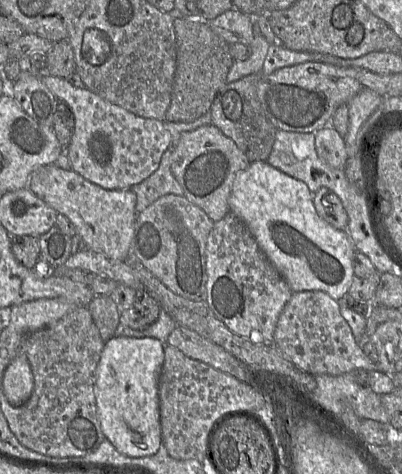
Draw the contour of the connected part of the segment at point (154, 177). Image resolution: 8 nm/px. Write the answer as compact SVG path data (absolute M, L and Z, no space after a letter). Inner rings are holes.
M170 144L162 155L158 169L147 179L130 188L136 195L137 215L164 195L184 196L181 185L171 171L173 151L174 147Z

